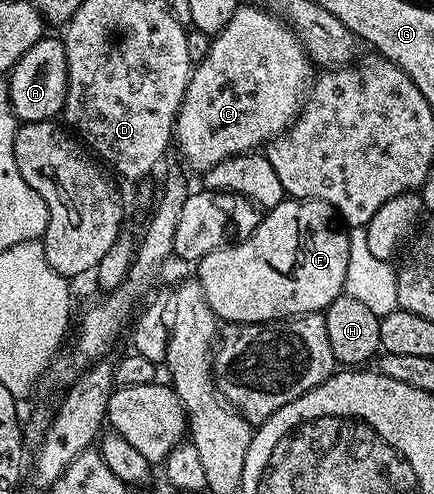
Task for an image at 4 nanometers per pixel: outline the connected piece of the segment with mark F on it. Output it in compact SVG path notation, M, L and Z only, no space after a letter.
M284 199L280 205L266 210L259 225L246 241L209 251L197 263L197 280L203 298L223 323L261 325L265 321L285 321L305 313L323 313L343 293L345 267L349 267L349 236L331 206L324 201Z

